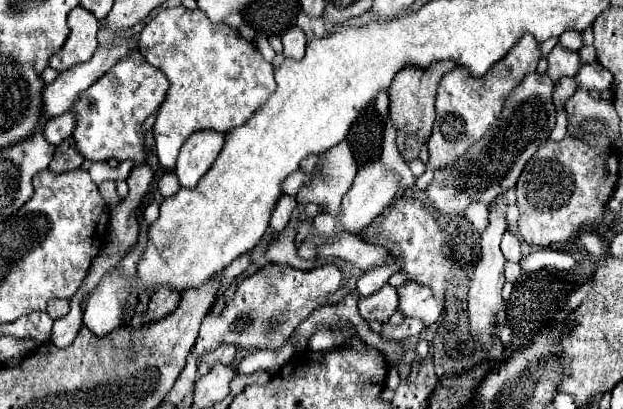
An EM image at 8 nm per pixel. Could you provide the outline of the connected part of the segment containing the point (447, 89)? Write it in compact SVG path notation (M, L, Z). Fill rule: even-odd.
M525 35L517 43L515 53L509 53L507 57L497 65L493 65L493 69L489 69L485 77L475 79L465 71L465 67L455 67L441 79L439 93L437 93L437 117L433 123L433 133L427 141L427 149L429 149L427 173L417 179L415 183L417 189L425 191L425 187L431 183L431 175L435 169L453 165L475 141L479 141L487 133L487 129L501 115L501 107L509 91L513 91L523 81L525 75L535 73L541 53L537 41L531 35ZM507 57L511 57L511 61L507 61Z

